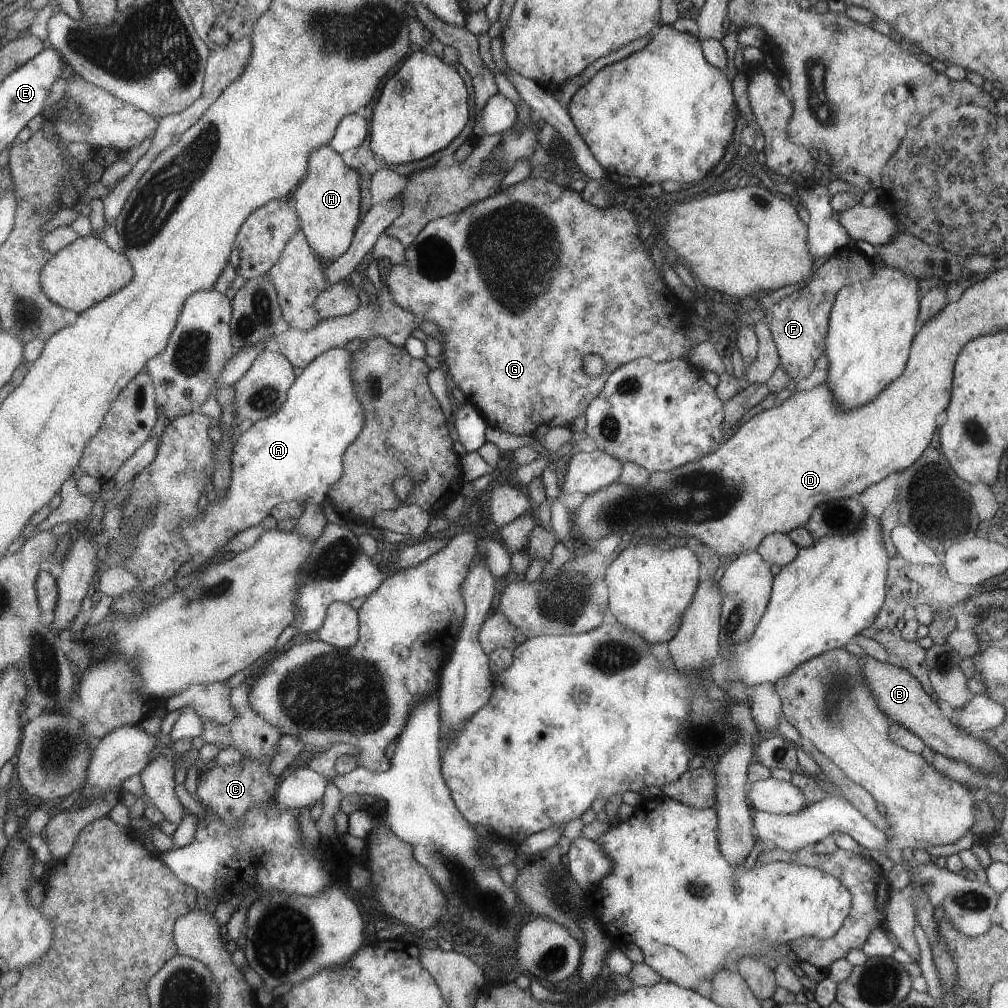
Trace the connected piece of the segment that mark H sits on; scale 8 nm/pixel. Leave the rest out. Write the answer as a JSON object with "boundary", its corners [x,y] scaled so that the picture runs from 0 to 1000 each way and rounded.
{"boundary":[[[326,142],[311,148],[306,157],[306,169],[293,185],[290,203],[296,216],[298,230],[314,256],[332,259],[348,242],[352,222],[356,218],[356,189],[354,171],[342,166],[336,152]]]}

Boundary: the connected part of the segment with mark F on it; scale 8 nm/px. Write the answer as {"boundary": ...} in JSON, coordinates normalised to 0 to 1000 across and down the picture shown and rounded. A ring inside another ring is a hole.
{"boundary":[[[848,244],[829,248],[815,264],[807,271],[807,276],[797,286],[773,298],[760,309],[758,316],[766,331],[773,354],[773,363],[781,369],[781,375],[789,379],[801,374],[807,367],[809,357],[817,349],[817,335],[821,329],[820,313],[830,290],[845,280],[852,280],[866,270],[866,261],[861,254],[850,250]]]}

